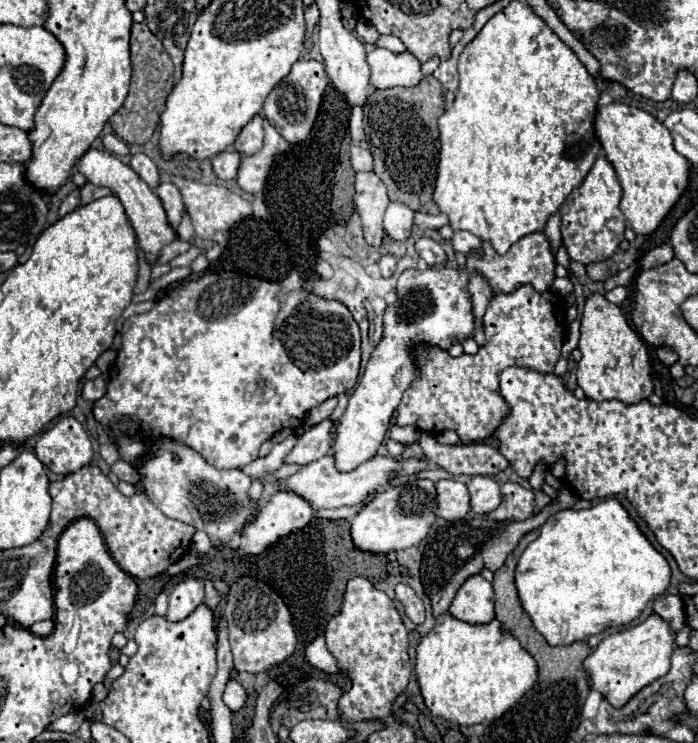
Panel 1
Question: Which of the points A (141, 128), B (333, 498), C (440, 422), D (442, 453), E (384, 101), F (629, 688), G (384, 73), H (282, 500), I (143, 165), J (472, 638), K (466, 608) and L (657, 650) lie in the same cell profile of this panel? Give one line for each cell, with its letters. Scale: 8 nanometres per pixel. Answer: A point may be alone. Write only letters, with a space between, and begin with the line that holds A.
A
B
C
D
E
F L
G
H
I
J
K

